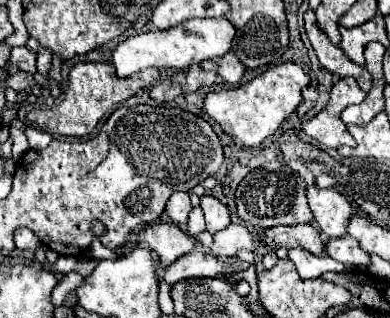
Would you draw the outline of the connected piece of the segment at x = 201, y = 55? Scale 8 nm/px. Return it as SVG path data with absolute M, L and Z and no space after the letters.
M194 18L186 20L180 26L170 30L156 30L156 32L142 32L138 36L130 36L116 46L112 52L112 64L116 68L118 78L126 78L142 68L176 68L184 70L192 64L200 64L202 60L216 58L226 54L232 46L234 26L226 18Z

